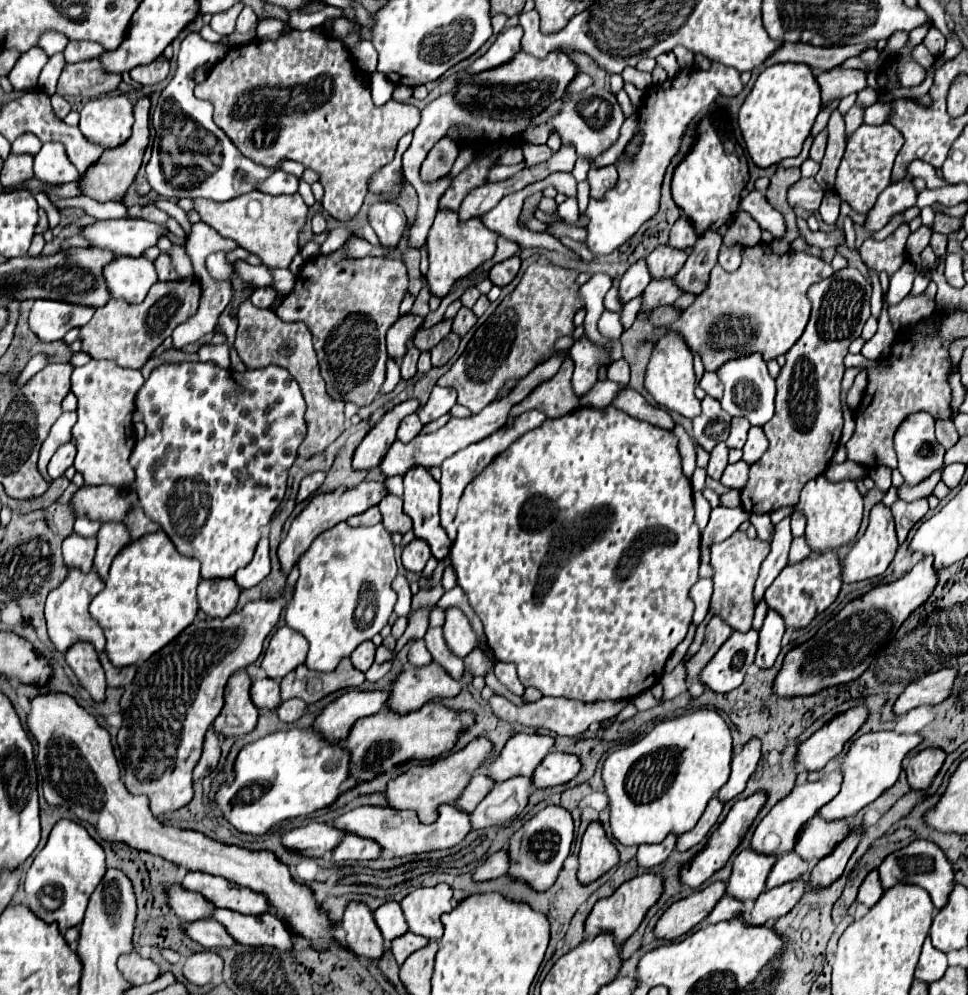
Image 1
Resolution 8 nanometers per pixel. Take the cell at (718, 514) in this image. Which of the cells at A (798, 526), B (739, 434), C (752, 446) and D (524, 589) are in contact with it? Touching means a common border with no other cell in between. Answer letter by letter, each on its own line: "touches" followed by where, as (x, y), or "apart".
A: apart
B: apart
C: apart
D: touches (700, 537)

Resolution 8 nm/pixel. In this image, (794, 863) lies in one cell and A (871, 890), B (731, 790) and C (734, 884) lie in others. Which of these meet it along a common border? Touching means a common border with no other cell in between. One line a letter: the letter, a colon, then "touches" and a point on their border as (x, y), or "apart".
A: apart
B: apart
C: touches (769, 872)

